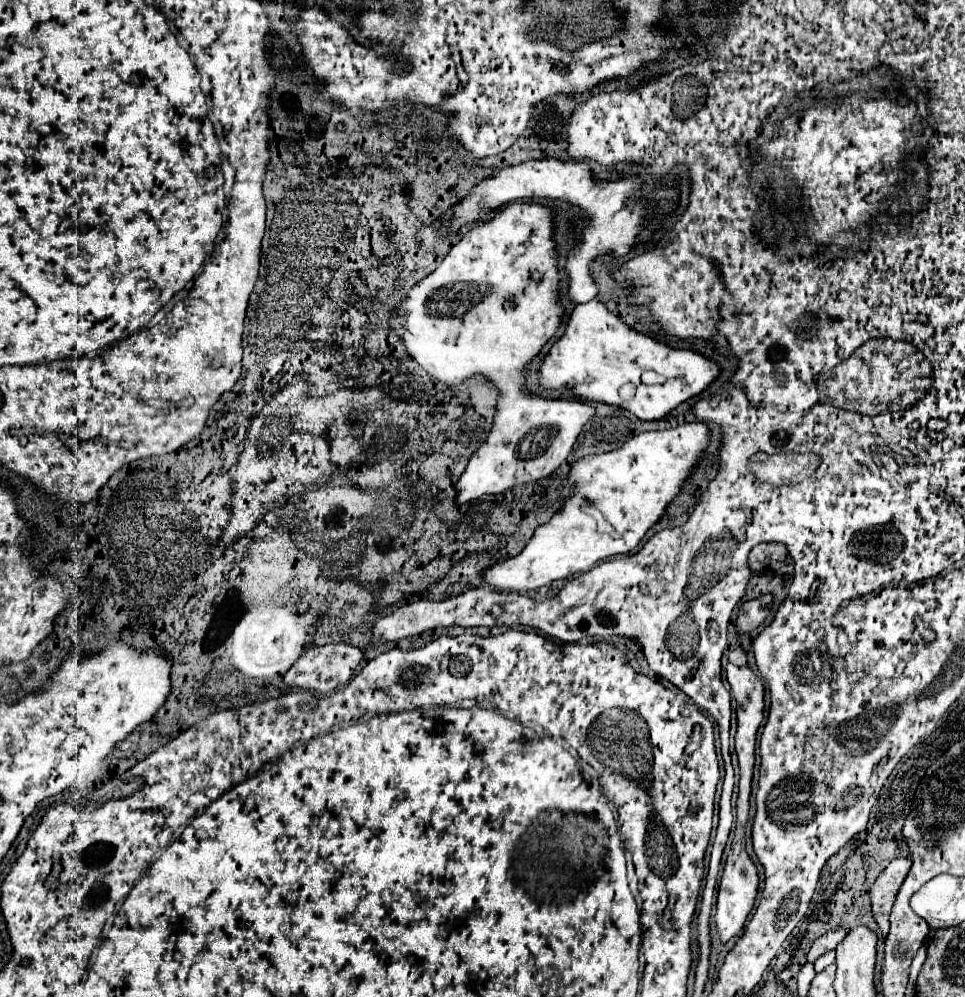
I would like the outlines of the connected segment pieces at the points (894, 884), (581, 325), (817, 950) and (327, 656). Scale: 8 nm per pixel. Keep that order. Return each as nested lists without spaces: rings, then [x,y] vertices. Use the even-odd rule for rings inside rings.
[[[909,857],[893,859],[887,865],[887,869],[879,875],[875,885],[871,887],[871,911],[873,911],[873,919],[881,927],[883,935],[887,935],[887,931],[889,931],[889,913],[891,913],[897,891],[903,885],[909,869],[911,869]]]
[[[593,299],[589,303],[577,305],[575,311],[571,313],[565,335],[553,345],[551,353],[545,357],[545,361],[541,365],[541,387],[557,389],[557,391],[569,389],[579,399],[619,405],[643,421],[657,421],[657,419],[665,419],[681,403],[685,403],[691,397],[705,391],[719,377],[719,373],[721,373],[721,367],[715,361],[703,357],[701,353],[689,351],[689,349],[673,349],[665,343],[651,339],[649,335],[643,335],[643,333],[627,327],[601,301]],[[627,383],[631,383],[635,387],[635,395],[631,399],[623,399],[619,393],[621,387]]]
[[[839,927],[839,929],[827,931],[825,935],[821,935],[821,937],[811,945],[811,949],[809,949],[809,953],[807,953],[807,963],[815,963],[823,953],[837,949],[837,945],[843,941],[845,935],[847,935],[845,927]]]
[[[327,643],[323,647],[309,647],[303,651],[299,661],[295,661],[295,665],[285,673],[285,683],[291,687],[301,687],[317,693],[333,693],[351,681],[355,667],[359,663],[361,651],[347,643]]]

